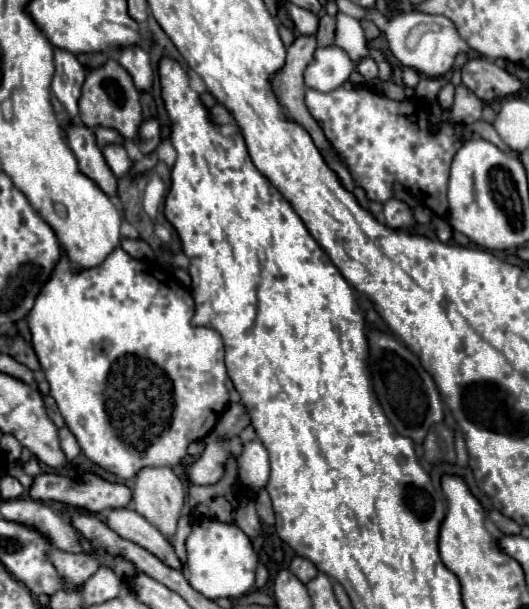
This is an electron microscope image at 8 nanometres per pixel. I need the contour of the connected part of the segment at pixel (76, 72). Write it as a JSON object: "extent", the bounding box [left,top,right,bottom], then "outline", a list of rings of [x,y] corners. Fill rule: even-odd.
{"extent":[52,51,84,117],"outline":[[[54,51],[54,65],[56,73],[52,79],[52,93],[58,97],[58,101],[66,107],[70,117],[78,115],[78,99],[80,99],[80,87],[84,83],[84,67],[78,63],[78,59],[64,51]]]}

